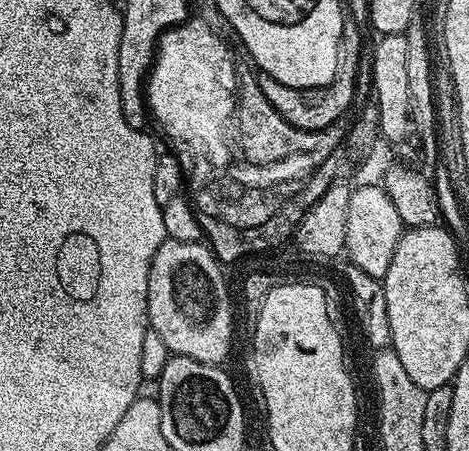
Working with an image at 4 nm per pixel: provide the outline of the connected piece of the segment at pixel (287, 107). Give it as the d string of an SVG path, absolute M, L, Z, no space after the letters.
M354 26L347 27L344 32L344 47L338 54L338 73L334 75L334 81L323 88L293 88L284 86L284 82L276 82L272 74L261 73L257 77L260 90L272 104L285 122L290 123L300 130L324 131L331 129L339 123L338 120L350 108L354 100L354 83L358 80L358 55L362 52L362 36L359 29Z

